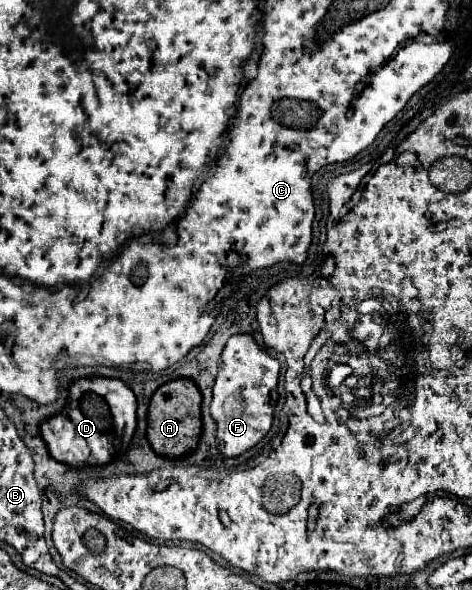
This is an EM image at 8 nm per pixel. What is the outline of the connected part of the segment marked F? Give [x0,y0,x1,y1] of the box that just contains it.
[210,334,278,456]

